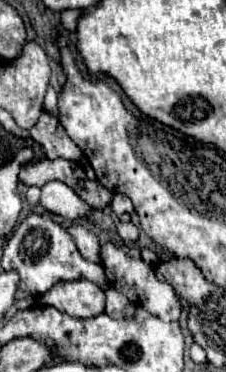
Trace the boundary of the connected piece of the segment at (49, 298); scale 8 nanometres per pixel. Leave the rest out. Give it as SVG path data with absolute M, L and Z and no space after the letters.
M62 283L54 285L38 297L42 305L52 305L70 317L96 317L104 313L104 291L94 283Z

